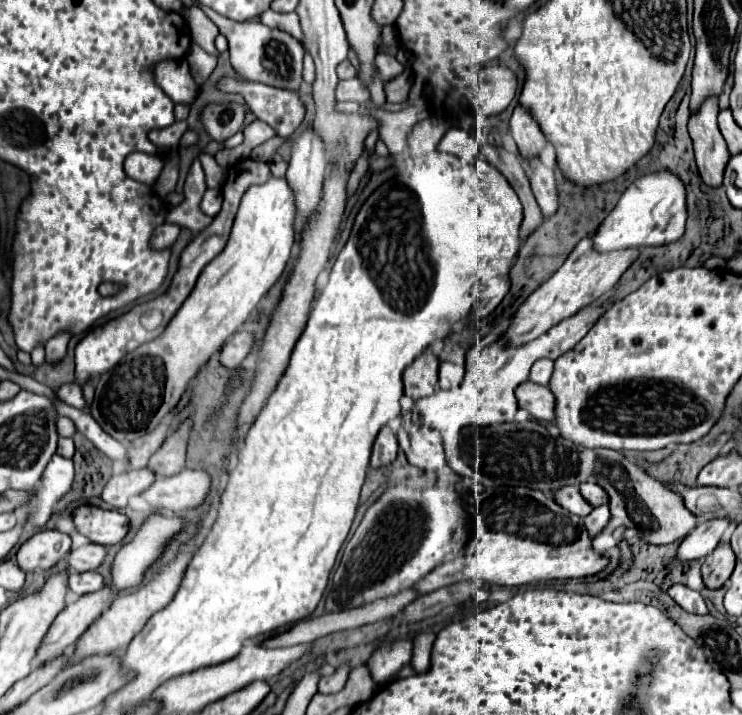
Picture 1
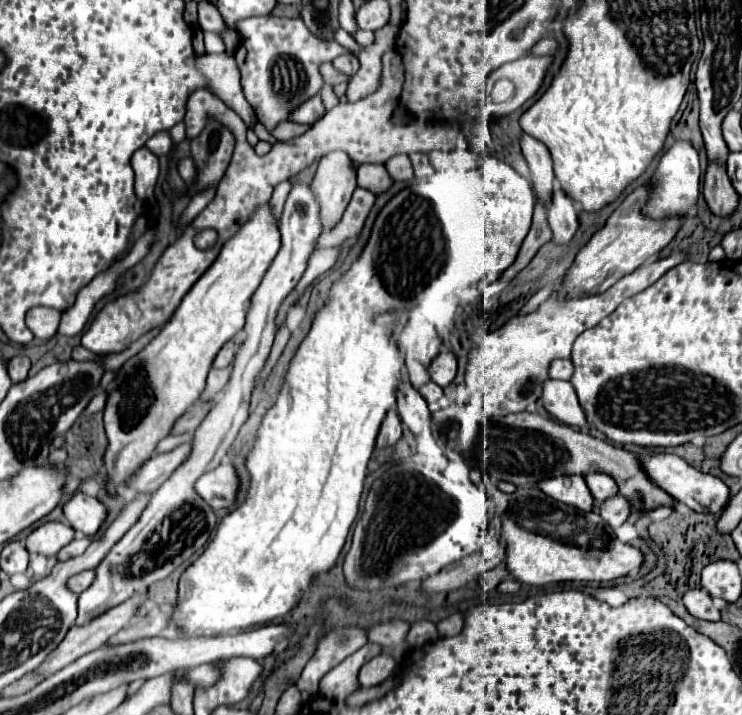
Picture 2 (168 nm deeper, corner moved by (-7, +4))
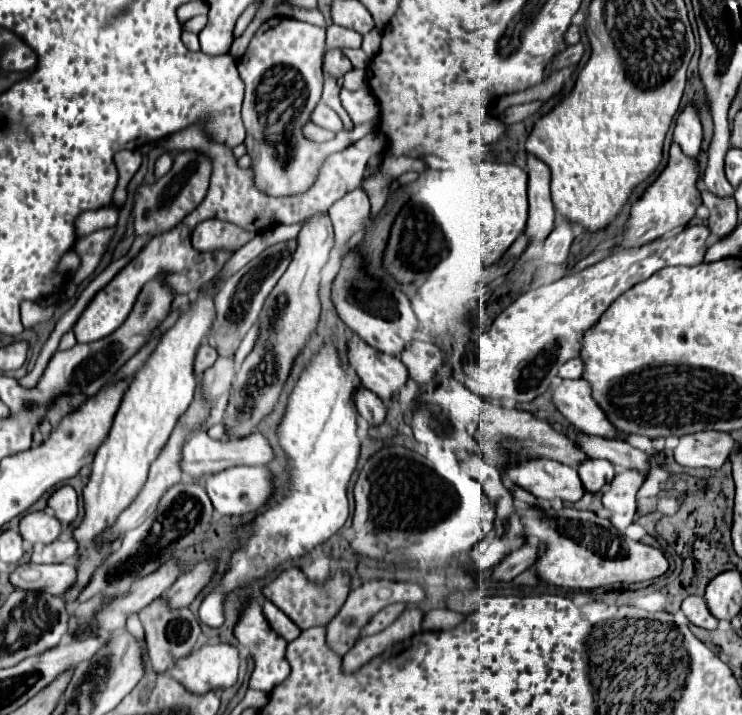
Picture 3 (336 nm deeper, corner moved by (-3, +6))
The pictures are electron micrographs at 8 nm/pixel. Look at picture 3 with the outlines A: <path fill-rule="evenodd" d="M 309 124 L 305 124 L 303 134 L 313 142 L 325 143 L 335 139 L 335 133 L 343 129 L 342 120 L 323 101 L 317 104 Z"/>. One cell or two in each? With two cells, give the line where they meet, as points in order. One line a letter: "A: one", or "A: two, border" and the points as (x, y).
A: two, border (311, 121), (323, 127), (334, 133)

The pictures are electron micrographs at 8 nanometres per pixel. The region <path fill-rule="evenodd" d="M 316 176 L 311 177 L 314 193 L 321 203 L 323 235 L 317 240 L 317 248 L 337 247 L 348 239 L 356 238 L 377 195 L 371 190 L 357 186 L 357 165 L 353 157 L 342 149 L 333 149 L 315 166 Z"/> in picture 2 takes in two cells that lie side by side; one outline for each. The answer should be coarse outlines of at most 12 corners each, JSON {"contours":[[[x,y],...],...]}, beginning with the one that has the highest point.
{"contours":[[[333,149],[311,177],[324,232],[333,229],[357,187],[357,165]],[[357,186],[342,219],[317,240],[337,247],[356,238],[377,195]]]}

